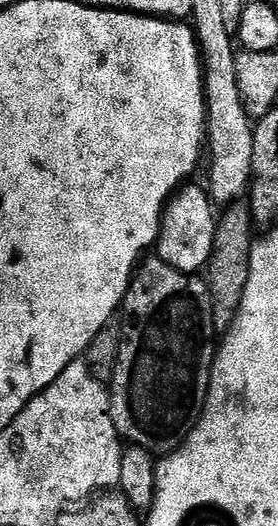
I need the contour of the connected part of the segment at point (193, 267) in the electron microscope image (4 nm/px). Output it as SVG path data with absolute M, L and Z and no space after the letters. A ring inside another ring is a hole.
M187 183L166 203L162 212L162 226L156 242L156 256L164 263L176 267L181 273L197 274L205 270L210 263L212 243L214 242L214 227L216 224L216 209L210 200L210 194L195 183Z

